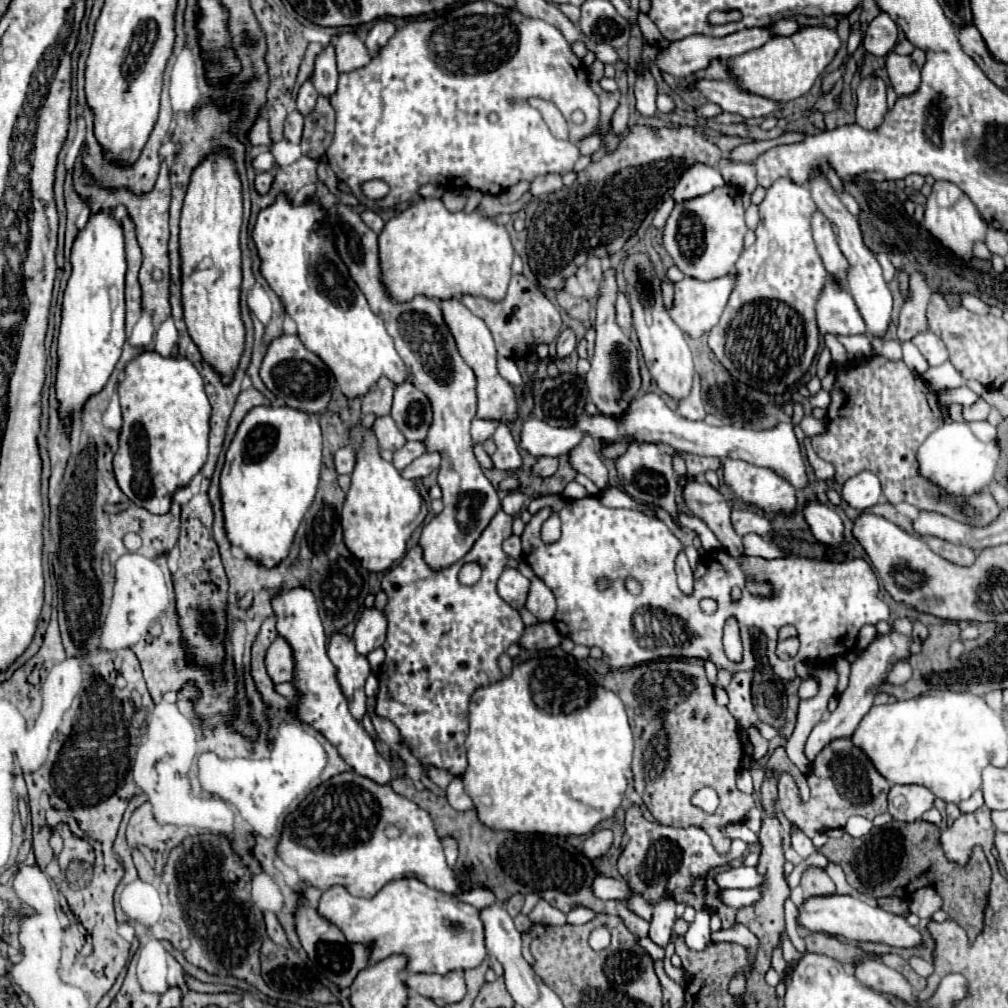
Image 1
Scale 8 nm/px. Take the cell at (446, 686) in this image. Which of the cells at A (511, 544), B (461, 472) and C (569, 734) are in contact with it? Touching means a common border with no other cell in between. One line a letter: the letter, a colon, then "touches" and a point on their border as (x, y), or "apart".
A: touches (502, 547)
B: touches (462, 557)
C: touches (468, 722)

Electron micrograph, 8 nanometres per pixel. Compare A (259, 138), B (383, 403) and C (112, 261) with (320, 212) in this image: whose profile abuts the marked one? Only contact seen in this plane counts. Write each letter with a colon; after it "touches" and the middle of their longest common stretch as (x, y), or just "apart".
A: apart
B: touches (375, 382)
C: apart

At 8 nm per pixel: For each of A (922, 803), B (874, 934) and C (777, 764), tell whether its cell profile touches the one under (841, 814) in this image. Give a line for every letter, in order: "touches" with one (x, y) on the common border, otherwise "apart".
A: touches (886, 798)
B: apart
C: touches (797, 785)

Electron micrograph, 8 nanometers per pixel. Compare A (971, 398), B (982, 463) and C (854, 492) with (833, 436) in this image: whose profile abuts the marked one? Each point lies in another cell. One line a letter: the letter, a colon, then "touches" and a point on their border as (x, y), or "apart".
A: touches (939, 401)
B: touches (930, 479)
C: touches (874, 474)

